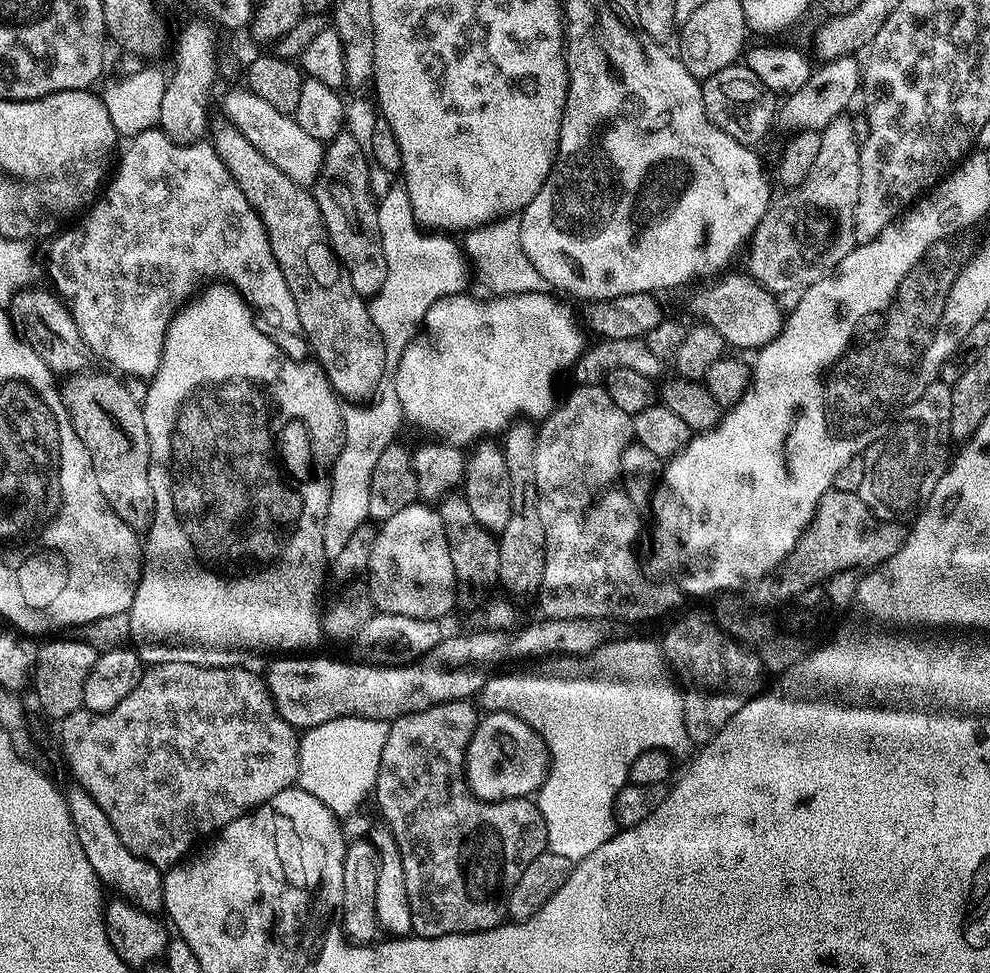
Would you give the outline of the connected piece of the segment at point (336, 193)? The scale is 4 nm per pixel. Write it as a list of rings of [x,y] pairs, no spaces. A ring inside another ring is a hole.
[[[337,138],[325,147],[324,165],[310,191],[318,202],[324,229],[328,232],[328,244],[346,270],[350,286],[354,286],[360,296],[371,298],[382,290],[388,269],[378,226],[378,204],[374,196],[372,200],[372,184],[368,181],[370,160],[361,141],[359,144],[356,140],[344,139]]]

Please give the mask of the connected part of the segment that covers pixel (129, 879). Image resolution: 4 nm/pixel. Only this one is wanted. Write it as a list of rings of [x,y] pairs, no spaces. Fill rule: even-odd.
[[[95,806],[88,808],[69,807],[68,813],[74,822],[74,830],[78,834],[78,842],[82,842],[82,850],[86,850],[86,858],[90,866],[94,866],[94,874],[98,874],[100,883],[105,889],[112,888],[117,897],[137,904],[144,912],[160,914],[164,912],[164,872],[138,854],[126,850],[122,838],[118,838],[118,830],[110,826],[110,818]]]

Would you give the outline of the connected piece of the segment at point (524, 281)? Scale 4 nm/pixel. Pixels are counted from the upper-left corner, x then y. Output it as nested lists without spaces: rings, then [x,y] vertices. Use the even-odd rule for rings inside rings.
[[[505,216],[502,220],[493,220],[491,224],[482,224],[478,228],[465,231],[462,239],[462,251],[470,265],[471,271],[489,288],[492,294],[511,294],[513,292],[548,292],[550,285],[538,270],[534,270],[534,262],[526,258],[526,250],[522,250],[520,237],[520,221],[516,216]]]

